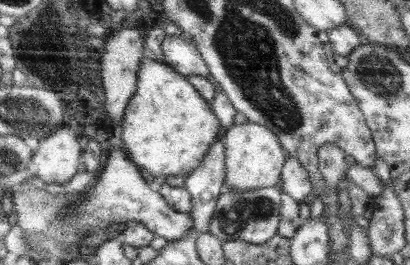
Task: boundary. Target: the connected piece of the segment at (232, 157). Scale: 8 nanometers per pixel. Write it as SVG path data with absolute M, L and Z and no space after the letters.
M254 122L233 125L224 136L226 146L226 190L255 190L279 186L288 157L278 136L266 126Z

